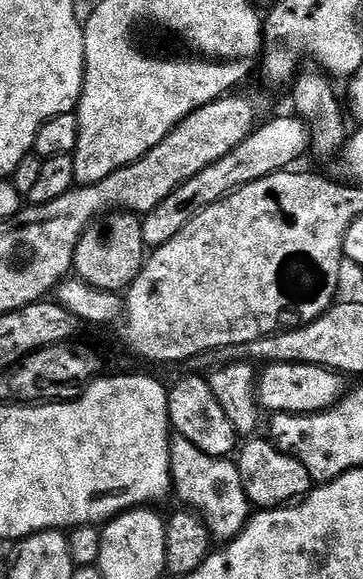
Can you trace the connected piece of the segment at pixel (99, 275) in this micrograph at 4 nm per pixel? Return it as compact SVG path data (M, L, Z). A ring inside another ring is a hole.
M123 208L107 215L106 218L110 228L108 237L100 236L95 228L87 229L79 238L73 256L73 271L75 275L85 284L105 293L121 293L138 276L147 260L148 246L143 238L142 222L139 215Z

